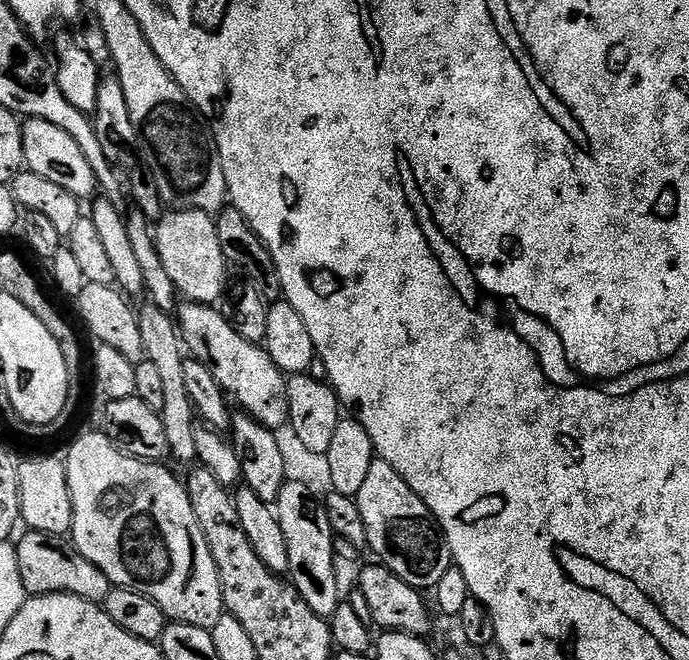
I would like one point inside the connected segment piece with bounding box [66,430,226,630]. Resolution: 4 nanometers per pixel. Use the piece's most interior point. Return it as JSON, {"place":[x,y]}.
{"place":[133,519]}

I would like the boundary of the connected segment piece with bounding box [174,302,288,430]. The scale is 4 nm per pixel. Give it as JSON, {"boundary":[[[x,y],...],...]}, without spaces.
{"boundary":[[[184,302],[177,307],[174,319],[178,325],[178,331],[183,347],[187,355],[197,360],[214,376],[218,387],[231,399],[236,399],[241,404],[243,411],[262,426],[273,430],[288,423],[288,382],[286,376],[274,364],[264,346],[246,342],[238,330],[234,330],[231,319],[219,312],[219,307],[210,304],[194,304]]]}

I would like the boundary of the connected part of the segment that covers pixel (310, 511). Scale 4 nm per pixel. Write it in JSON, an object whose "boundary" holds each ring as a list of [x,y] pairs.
{"boundary":[[[285,479],[282,490],[276,499],[274,511],[276,521],[282,526],[282,535],[286,538],[286,554],[290,554],[287,575],[290,577],[292,587],[298,590],[298,594],[306,602],[306,606],[310,606],[310,610],[314,610],[314,614],[325,618],[332,617],[336,608],[342,603],[342,597],[340,597],[340,584],[336,581],[338,559],[335,554],[334,535],[330,522],[327,520],[325,505],[301,483]]]}

